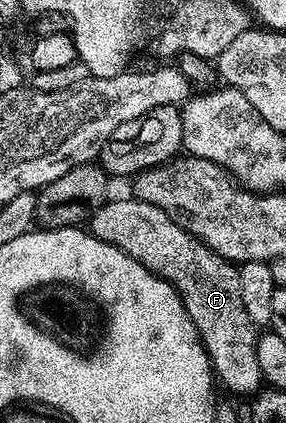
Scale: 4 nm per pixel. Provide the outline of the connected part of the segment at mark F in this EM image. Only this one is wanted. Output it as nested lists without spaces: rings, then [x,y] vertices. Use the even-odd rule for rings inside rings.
[[[135,196],[102,202],[100,208],[90,214],[89,231],[101,241],[119,246],[131,259],[143,263],[143,267],[173,284],[181,296],[183,307],[187,307],[187,315],[191,315],[191,323],[195,323],[195,331],[201,337],[201,344],[207,351],[209,363],[220,384],[222,381],[233,393],[249,393],[248,395],[256,394],[262,388],[263,378],[259,371],[255,344],[259,333],[247,315],[247,307],[243,307],[243,295],[239,295],[239,268],[234,262],[220,257],[198,237],[179,227],[179,223],[175,223],[167,211]]]

